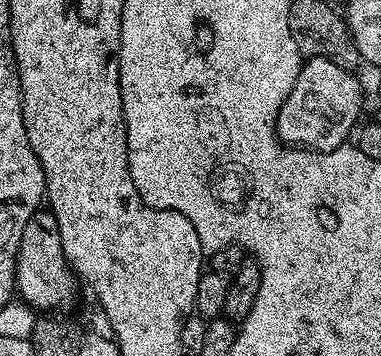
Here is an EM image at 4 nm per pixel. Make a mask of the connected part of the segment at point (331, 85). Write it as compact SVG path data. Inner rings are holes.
M312 56L302 63L299 78L288 85L283 106L277 112L277 138L282 145L297 150L330 152L344 147L360 121L363 102L365 95L361 84L350 69Z

